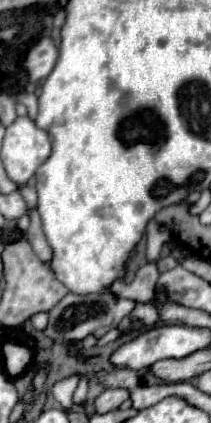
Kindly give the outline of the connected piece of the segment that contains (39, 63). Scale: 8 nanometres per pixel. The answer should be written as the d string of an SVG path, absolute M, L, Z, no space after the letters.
M40 38L30 48L30 52L26 54L26 60L24 60L24 68L28 72L30 82L44 80L52 72L56 60L58 60L58 50L56 50L54 40L52 38Z

